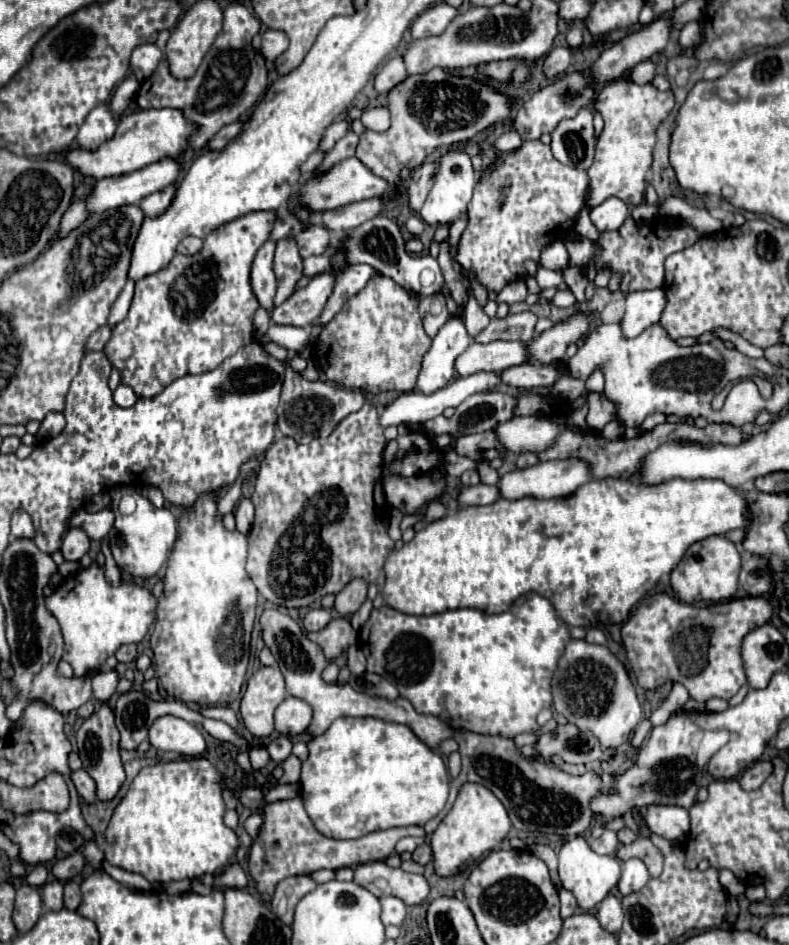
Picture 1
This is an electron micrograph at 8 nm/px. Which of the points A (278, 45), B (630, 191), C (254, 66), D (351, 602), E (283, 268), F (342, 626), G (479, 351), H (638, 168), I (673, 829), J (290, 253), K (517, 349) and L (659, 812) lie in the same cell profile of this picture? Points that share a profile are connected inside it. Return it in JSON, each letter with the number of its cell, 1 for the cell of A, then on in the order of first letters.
{"A":1,"B":2,"C":3,"D":4,"E":5,"F":6,"G":7,"H":2,"I":8,"J":5,"K":7,"L":8}

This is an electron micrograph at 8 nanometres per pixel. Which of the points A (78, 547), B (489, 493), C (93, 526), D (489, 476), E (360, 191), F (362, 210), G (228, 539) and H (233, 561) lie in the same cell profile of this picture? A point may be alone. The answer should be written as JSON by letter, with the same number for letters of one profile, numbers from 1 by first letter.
{"A":1,"B":2,"C":3,"D":4,"E":5,"F":6,"G":7,"H":7}

